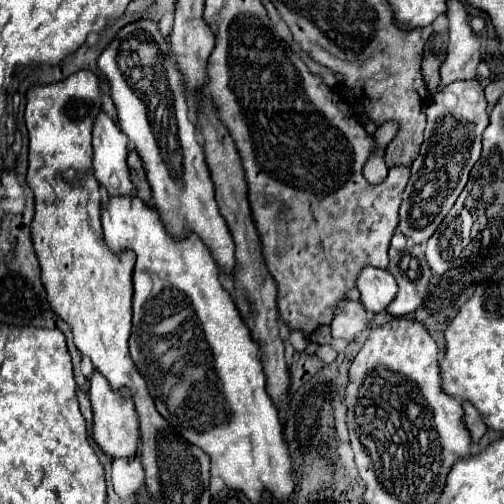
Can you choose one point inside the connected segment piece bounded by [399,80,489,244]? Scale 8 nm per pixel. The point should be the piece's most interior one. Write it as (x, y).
(457, 115)

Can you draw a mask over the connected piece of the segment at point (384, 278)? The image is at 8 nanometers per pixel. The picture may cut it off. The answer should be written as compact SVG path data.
M367 266L359 272L355 286L361 294L363 308L373 314L385 310L393 300L393 296L397 294L395 278L387 270L373 268L373 266Z

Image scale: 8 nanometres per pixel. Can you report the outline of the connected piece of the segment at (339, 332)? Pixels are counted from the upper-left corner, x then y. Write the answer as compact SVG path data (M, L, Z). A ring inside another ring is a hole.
M341 300L341 304L337 304L335 316L331 320L331 334L333 338L343 338L343 340L355 340L359 332L363 332L365 328L369 328L367 324L367 314L361 308L359 302L355 300Z

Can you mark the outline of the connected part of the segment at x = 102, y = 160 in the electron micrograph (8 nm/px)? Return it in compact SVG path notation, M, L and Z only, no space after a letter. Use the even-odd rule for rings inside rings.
M101 112L93 126L93 172L109 196L129 196L133 182L127 166L129 138L121 128Z

